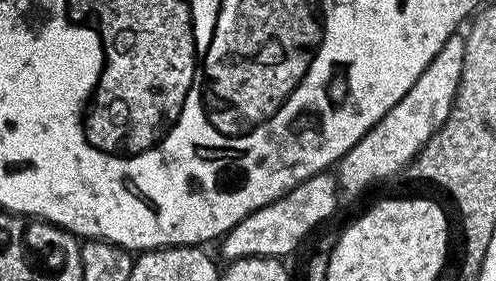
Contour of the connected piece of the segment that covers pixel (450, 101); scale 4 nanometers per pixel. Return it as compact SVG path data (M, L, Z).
M462 33L452 34L449 40L433 56L429 68L417 76L417 84L349 148L349 152L340 157L337 163L337 181L340 191L359 194L366 186L379 182L382 178L391 178L408 169L411 161L418 156L421 148L449 120L449 112L455 103L457 88L461 84L461 68L465 68L465 38Z

